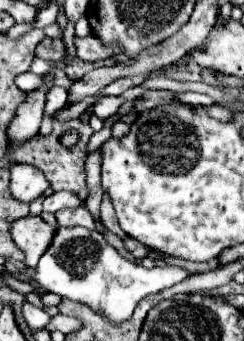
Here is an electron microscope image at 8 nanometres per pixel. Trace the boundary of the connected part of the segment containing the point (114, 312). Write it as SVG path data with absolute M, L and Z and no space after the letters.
M57 228L53 244L41 256L31 280L47 292L87 304L111 322L125 322L131 318L139 300L175 286L189 276L193 276L193 272L179 266L143 268L141 264L133 264L125 260L113 246L109 246L103 234L97 230L91 232L87 228Z

